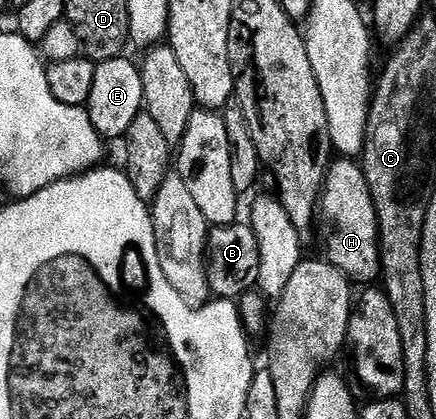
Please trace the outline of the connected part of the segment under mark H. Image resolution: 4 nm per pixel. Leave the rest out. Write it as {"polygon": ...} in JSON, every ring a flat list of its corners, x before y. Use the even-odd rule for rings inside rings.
{"polygon":[[342,156,336,157,331,165,327,168,327,174,323,177,323,188,319,192,317,199,317,234,319,230,319,242,323,245,322,257,328,262,332,262,346,278,350,278,352,283,367,282,363,284,371,284,379,278,379,225,377,224,377,212,373,208,373,196,369,192,369,184,365,180,365,172,362,165,356,159,345,158]]}

